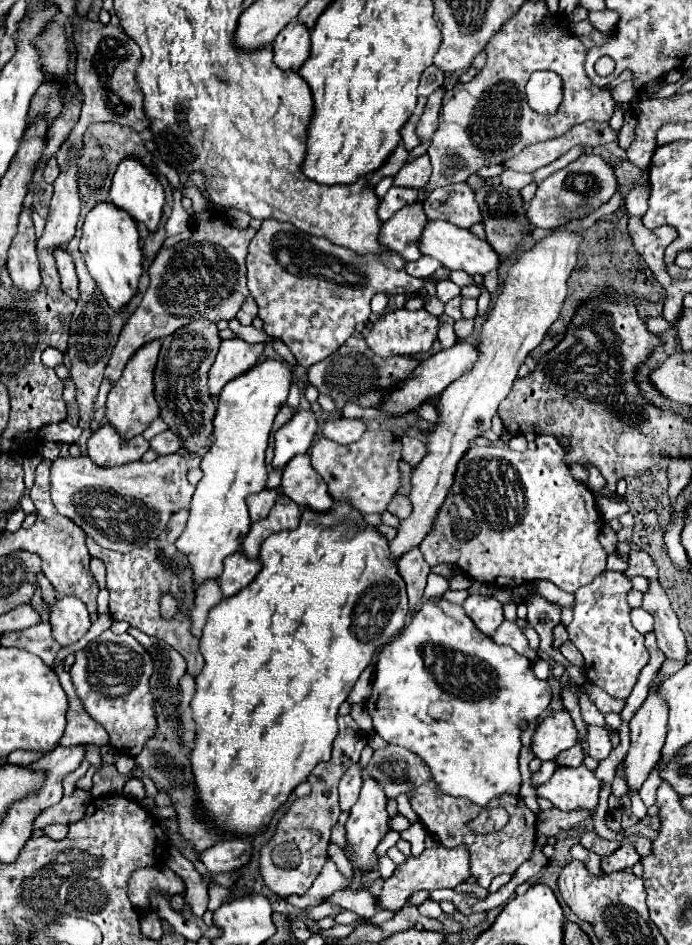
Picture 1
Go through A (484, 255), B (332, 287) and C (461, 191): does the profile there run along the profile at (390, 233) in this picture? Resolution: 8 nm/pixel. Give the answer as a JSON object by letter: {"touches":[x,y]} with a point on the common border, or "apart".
{"A":{"touches":[419,236]},"B":{"touches":[396,252]},"C":{"touches":[423,211]}}

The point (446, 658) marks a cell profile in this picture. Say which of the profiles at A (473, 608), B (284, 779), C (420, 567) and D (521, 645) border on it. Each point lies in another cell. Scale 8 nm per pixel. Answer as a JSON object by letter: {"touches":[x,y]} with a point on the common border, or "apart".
{"A":{"touches":[474,622]},"B":{"touches":[396,635]},"C":{"touches":[418,605]},"D":{"touches":[512,648]}}

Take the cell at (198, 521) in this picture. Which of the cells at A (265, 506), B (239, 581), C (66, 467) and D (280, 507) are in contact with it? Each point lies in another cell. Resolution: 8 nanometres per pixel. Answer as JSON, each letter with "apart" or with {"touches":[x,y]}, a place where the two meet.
{"A":{"touches":[246,503]},"B":{"touches":[224,559]},"C":{"touches":[191,497]},"D":{"touches":[245,536]}}

